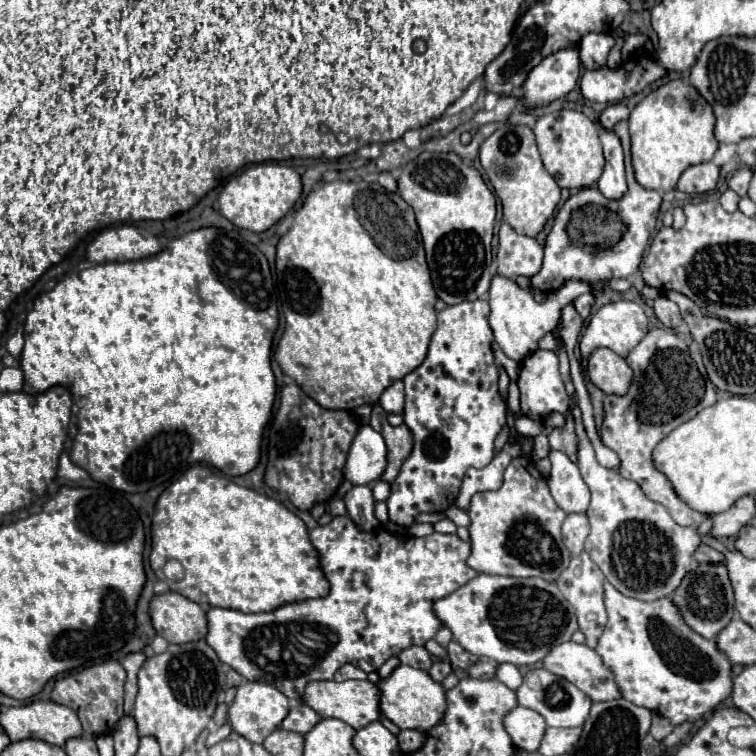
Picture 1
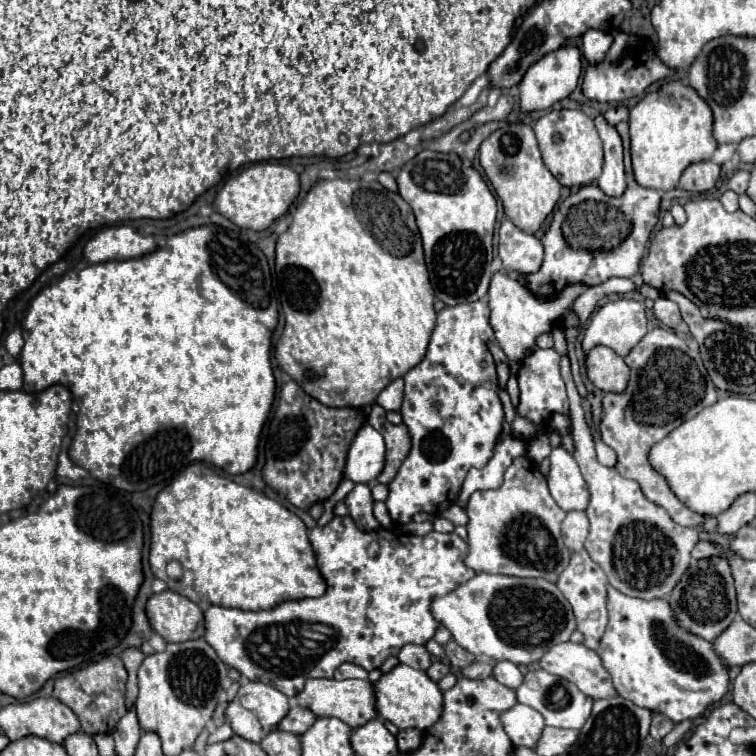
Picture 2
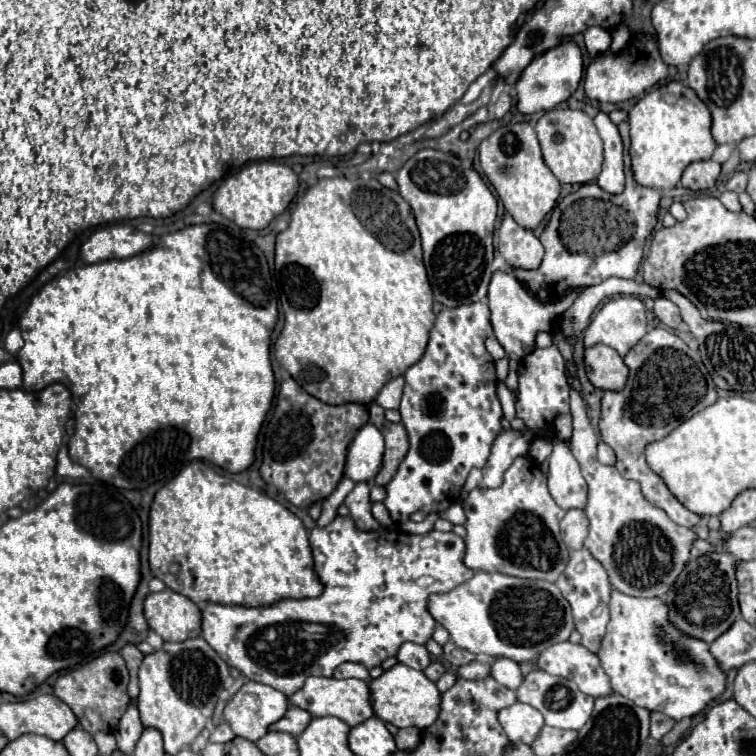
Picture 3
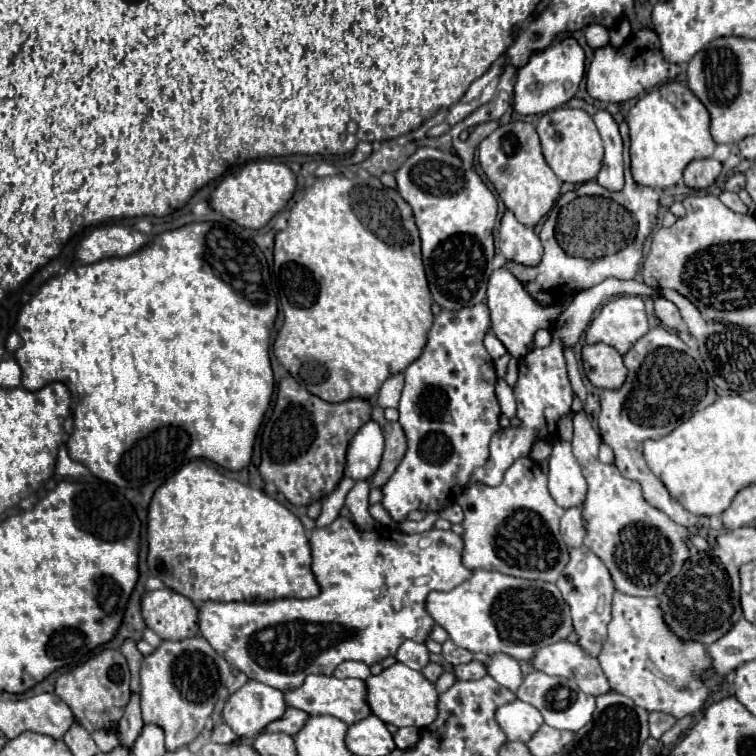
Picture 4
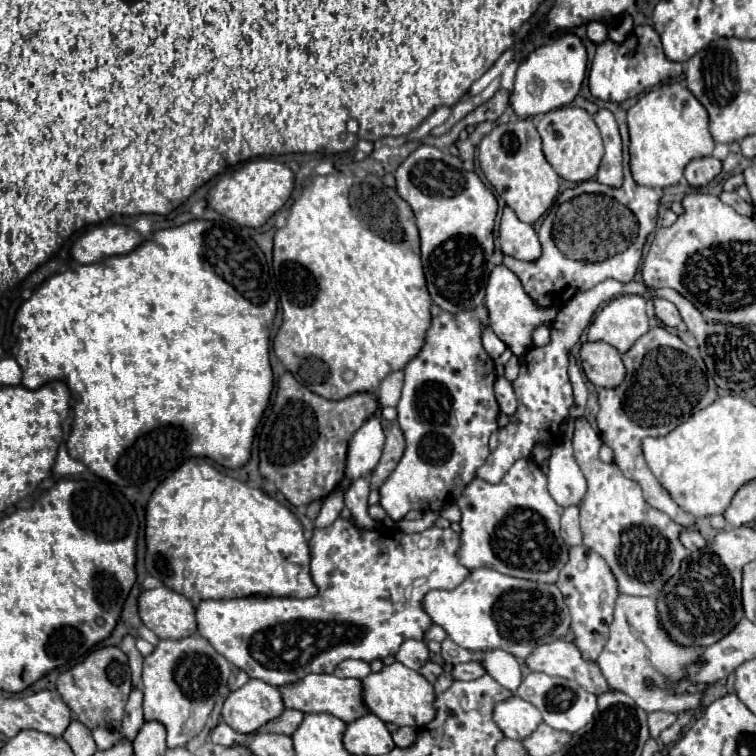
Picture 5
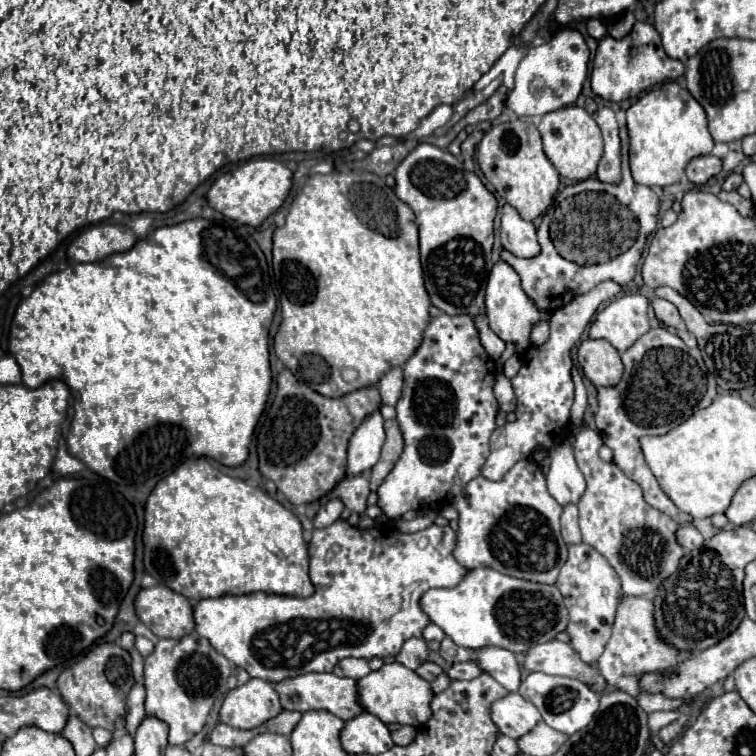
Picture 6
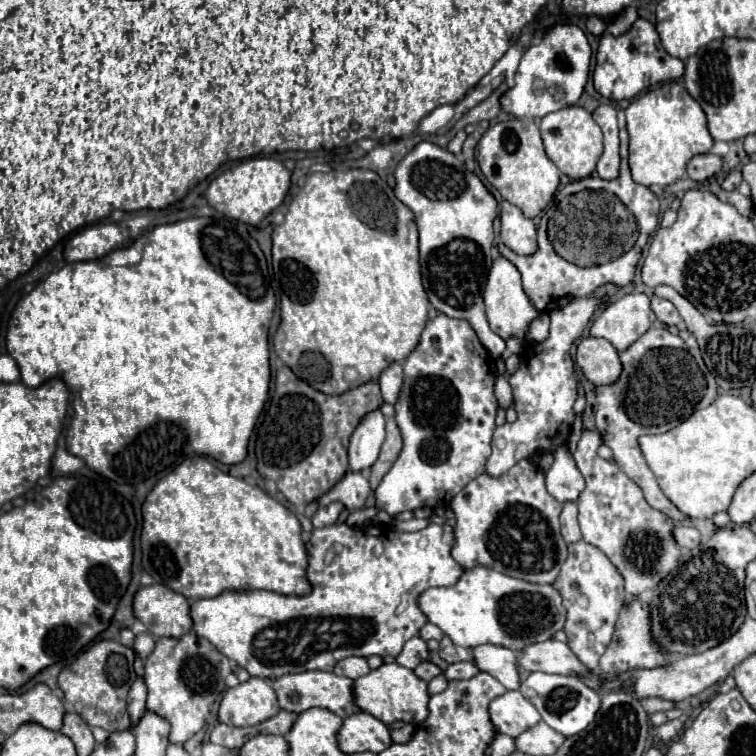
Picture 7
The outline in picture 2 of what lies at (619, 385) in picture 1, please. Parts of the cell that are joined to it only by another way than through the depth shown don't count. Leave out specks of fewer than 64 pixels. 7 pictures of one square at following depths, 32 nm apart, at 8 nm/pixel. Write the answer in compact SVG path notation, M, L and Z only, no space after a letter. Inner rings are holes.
M596 346L586 352L586 372L590 382L604 392L624 392L630 376L624 360L606 346Z

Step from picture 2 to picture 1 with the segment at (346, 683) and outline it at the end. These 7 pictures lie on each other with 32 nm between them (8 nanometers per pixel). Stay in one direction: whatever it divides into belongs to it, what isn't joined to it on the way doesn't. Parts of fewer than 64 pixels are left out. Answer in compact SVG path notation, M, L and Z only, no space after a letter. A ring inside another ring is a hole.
M316 680L316 682L308 682L304 694L300 696L300 704L310 706L322 718L338 718L358 730L380 718L378 696L380 696L378 688L370 680L344 680L344 682Z

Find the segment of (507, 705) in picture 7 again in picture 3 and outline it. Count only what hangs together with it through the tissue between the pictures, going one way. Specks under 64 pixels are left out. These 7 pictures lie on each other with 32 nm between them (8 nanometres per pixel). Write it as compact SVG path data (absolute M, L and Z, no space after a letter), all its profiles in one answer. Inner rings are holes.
M514 702L512 706L502 708L498 712L498 722L502 724L510 742L530 744L536 738L536 734L540 732L544 718L530 704Z

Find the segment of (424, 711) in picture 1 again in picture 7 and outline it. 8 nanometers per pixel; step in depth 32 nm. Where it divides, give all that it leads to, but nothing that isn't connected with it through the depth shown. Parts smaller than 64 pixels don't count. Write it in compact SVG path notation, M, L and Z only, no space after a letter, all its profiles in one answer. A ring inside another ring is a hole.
M382 664L376 670L370 670L370 674L360 676L354 680L354 704L390 726L396 720L404 720L410 724L420 724L428 716L428 698L426 682L420 680L412 670L400 666L400 664Z

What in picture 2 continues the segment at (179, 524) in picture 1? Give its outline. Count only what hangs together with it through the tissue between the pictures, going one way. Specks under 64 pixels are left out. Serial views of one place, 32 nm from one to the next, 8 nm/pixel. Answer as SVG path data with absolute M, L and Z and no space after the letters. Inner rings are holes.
M192 462L158 492L150 514L150 568L170 590L190 598L198 606L218 604L242 610L266 610L284 600L316 598L326 592L304 522L280 502L254 488L236 484L231 477L214 472L204 462ZM172 560L184 568L178 580L166 574L166 564Z

